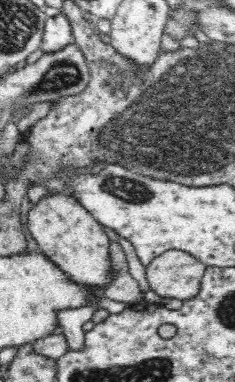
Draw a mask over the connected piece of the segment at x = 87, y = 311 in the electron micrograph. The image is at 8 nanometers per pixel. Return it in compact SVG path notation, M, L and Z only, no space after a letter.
M94 303L84 306L84 308L58 312L58 316L56 316L58 326L63 330L69 350L84 352L85 333L82 331L82 324L88 322L99 308L100 305Z

